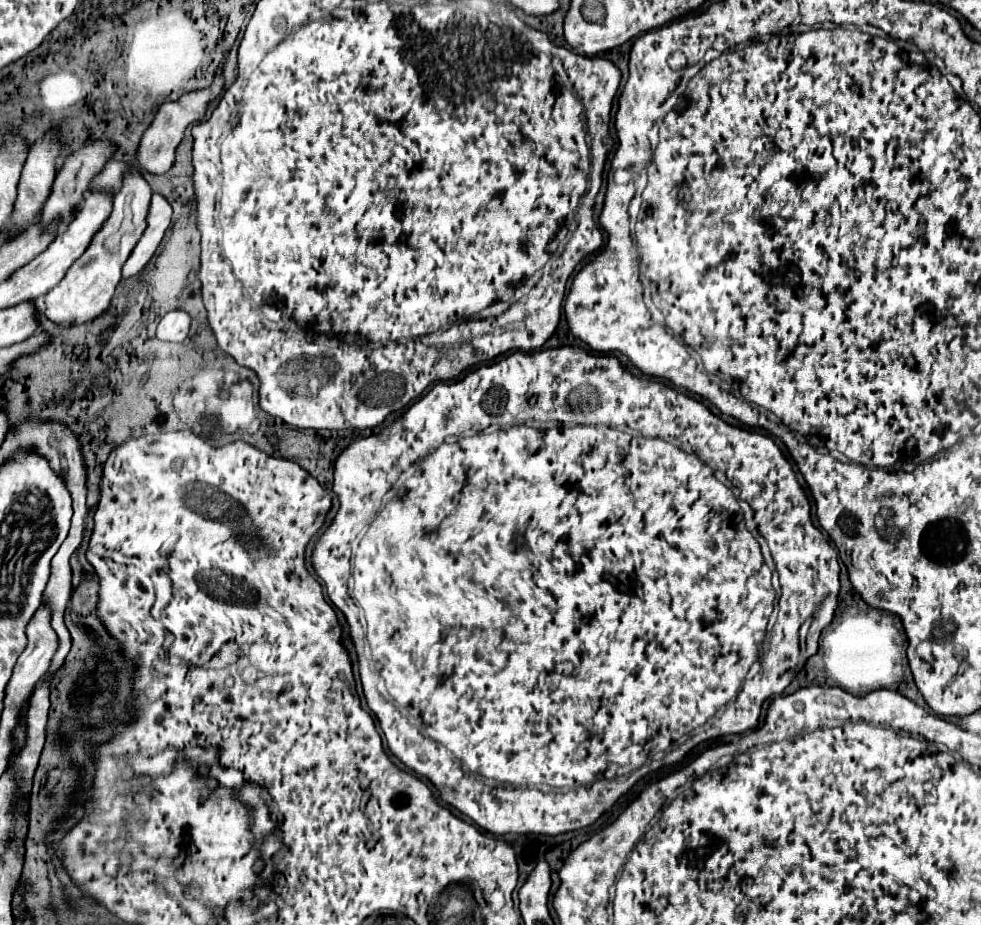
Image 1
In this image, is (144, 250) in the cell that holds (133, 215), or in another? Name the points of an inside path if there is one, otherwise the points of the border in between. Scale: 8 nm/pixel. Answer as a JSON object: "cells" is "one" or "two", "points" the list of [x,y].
{"cells":"two","points":[[122,267],[128,256],[130,256],[130,252],[134,249],[135,243],[138,243],[143,231],[146,229],[148,206],[153,196]]}

